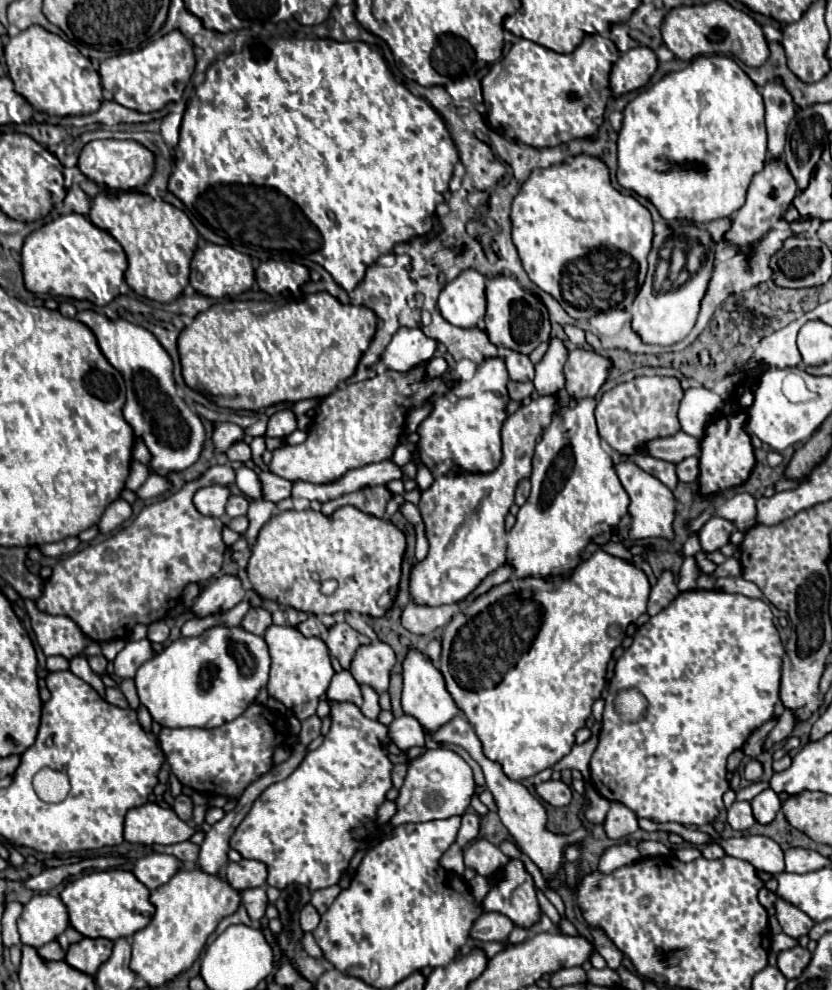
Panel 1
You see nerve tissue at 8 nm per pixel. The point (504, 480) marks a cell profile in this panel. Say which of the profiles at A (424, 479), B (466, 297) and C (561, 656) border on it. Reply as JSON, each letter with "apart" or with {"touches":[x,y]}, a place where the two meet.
{"A":{"touches":[431,483]},"B":"apart","C":{"touches":[483,579]}}

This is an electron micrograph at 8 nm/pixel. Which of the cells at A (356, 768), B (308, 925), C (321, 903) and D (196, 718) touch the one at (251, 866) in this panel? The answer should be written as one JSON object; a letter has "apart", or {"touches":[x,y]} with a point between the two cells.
{"A":{"touches":[263,862]},"B":"apart","C":"apart","D":"apart"}

